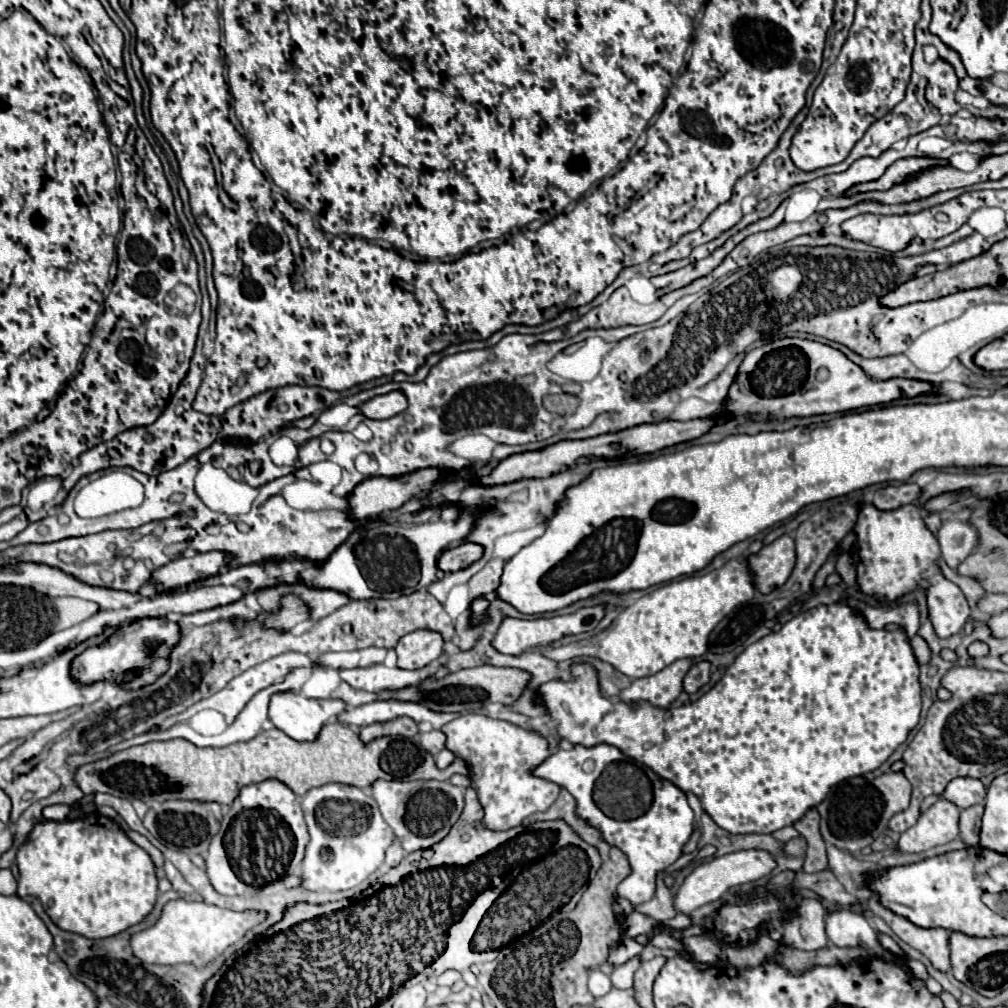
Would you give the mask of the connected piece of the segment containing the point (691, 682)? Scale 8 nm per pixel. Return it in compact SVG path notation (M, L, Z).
M697 662L689 668L685 680L683 680L683 690L693 694L697 692L703 684L709 682L709 674L711 674L711 664L709 662Z

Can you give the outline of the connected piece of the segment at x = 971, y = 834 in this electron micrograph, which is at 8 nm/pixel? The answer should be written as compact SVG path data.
M971 806L967 810L961 810L959 826L961 826L961 840L967 842L967 846L977 846L979 842L979 824L981 824L983 806Z

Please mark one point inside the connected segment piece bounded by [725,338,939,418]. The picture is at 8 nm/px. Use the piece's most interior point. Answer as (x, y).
(789, 377)

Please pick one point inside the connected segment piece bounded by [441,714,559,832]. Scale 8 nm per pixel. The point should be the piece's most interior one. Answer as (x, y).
(501, 757)

